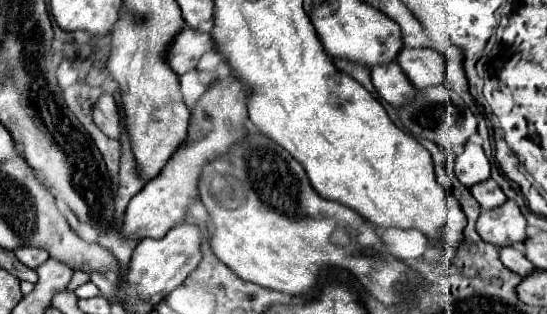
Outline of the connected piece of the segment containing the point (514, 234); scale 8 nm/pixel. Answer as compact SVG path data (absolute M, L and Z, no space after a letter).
M508 200L506 206L500 206L498 210L482 212L476 222L476 230L482 240L498 248L522 244L528 236L526 228L528 222L514 200Z

